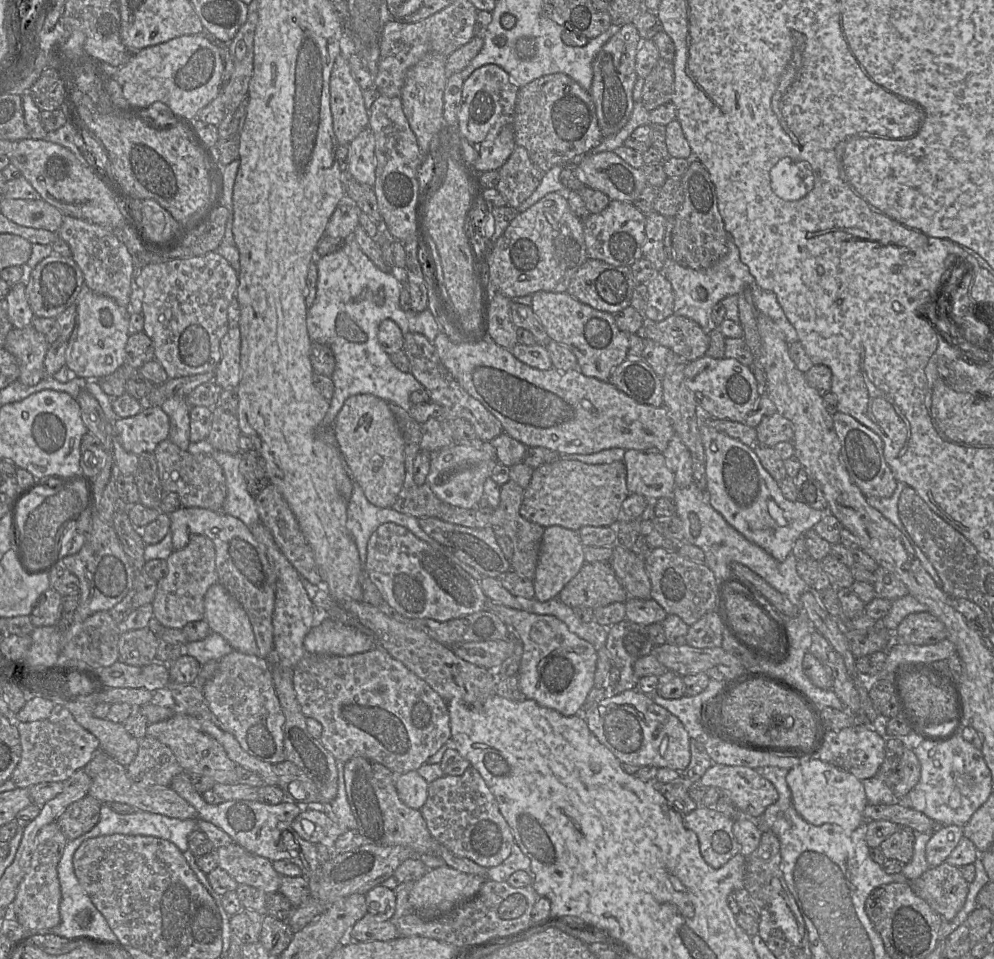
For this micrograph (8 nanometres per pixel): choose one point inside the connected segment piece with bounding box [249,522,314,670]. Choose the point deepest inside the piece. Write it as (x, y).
(293, 617)

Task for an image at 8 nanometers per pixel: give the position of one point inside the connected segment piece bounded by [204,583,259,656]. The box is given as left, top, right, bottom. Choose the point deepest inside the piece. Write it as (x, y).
(224, 614)

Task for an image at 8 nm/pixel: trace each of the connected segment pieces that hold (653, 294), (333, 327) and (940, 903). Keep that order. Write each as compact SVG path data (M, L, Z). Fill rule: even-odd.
M660 272L646 283L648 296L644 317L647 322L660 322L673 314L674 294L671 283Z
M353 234L347 236L344 246L333 253L323 257L317 257L316 266L318 270L316 305L318 309L326 308L324 315L325 325L318 325L316 331L308 332L312 342L327 345L335 356L335 370L331 375L335 390L332 399L329 401L329 409L323 420L324 426L334 429L334 422L347 398L356 394L371 394L384 399L388 403L395 403L406 411L413 405L410 400L412 392L424 388L424 386L413 376L411 372L400 371L391 361L388 355L380 346L378 341L378 328L385 319L391 319L400 327L405 335L414 332L423 334L429 341L433 342L440 333L440 327L429 309L422 312L412 310L404 311L399 304L402 283L391 273L382 272L362 252Z
M946 861L936 867L930 867L920 877L910 881L913 891L928 903L944 920L952 920L965 904L969 892L969 883L964 879L958 867Z

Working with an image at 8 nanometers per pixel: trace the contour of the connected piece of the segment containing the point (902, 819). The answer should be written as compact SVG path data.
M898 804L891 805L869 805L863 811L864 820L887 820L909 827L915 833L934 833L940 827L932 819L912 808L903 807Z

